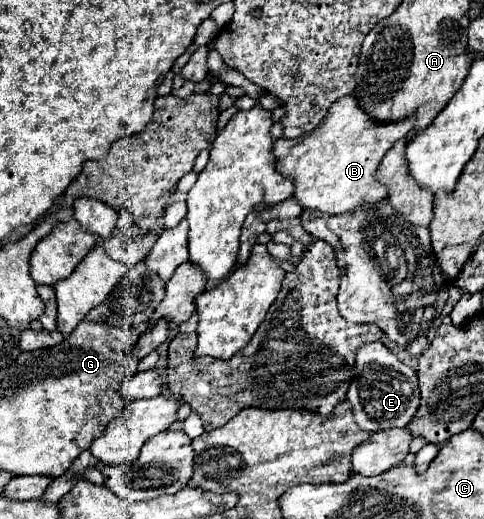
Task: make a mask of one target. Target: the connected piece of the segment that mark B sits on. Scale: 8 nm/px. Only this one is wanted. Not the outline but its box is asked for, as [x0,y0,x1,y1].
[273,93,415,215]

